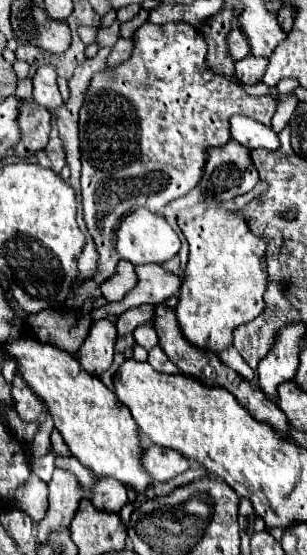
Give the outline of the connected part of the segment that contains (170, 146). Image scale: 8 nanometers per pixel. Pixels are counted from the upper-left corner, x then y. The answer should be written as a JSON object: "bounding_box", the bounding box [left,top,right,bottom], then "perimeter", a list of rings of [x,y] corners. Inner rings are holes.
{"bounding_box":[59,24,276,306],"perimeter":[[[143,24],[135,32],[135,48],[127,62],[113,70],[105,70],[93,76],[85,94],[85,104],[79,112],[79,138],[81,138],[81,192],[83,192],[83,218],[89,234],[99,252],[97,274],[89,280],[75,280],[69,296],[59,306],[89,306],[93,292],[115,274],[119,254],[115,250],[115,230],[121,218],[137,208],[149,208],[159,212],[171,200],[185,196],[197,186],[209,146],[223,146],[231,140],[229,118],[233,114],[251,117],[263,124],[271,124],[276,104],[271,96],[247,96],[235,82],[225,76],[209,72],[205,66],[207,44],[193,26],[187,24]]]}

